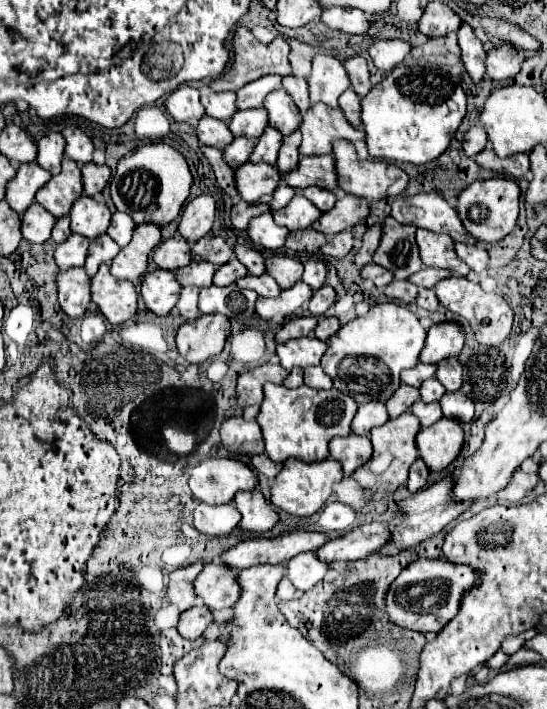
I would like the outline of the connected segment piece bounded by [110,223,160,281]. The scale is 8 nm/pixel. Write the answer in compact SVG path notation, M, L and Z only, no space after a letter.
M156 223L136 225L132 241L120 249L120 253L112 259L110 271L118 279L138 281L148 265L150 251L160 243L160 227Z

